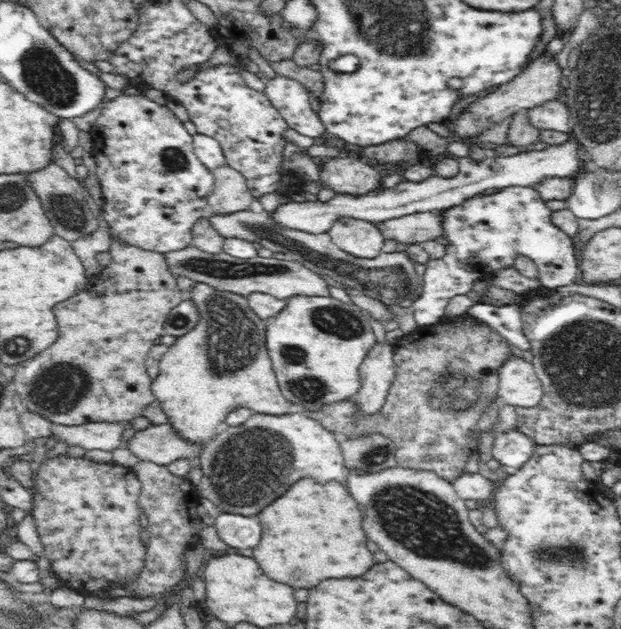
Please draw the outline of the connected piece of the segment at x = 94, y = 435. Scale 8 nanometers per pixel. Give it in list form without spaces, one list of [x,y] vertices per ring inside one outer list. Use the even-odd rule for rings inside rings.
[[[93,422],[85,425],[58,425],[53,424],[50,436],[54,435],[58,441],[63,441],[69,446],[79,446],[83,449],[101,449],[112,451],[122,447],[122,433],[131,427],[131,422],[108,423]]]

